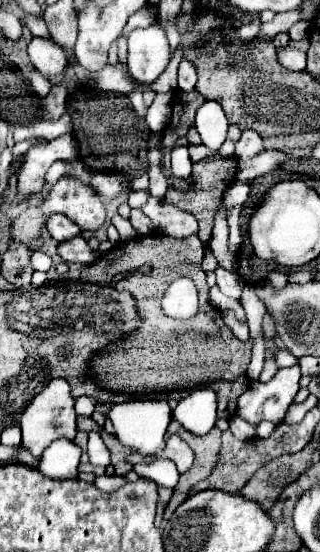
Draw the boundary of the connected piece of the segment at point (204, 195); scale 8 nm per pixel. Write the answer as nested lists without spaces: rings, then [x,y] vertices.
[[[213,154],[209,158],[203,158],[199,162],[193,164],[193,186],[191,190],[187,190],[183,196],[179,196],[179,190],[169,190],[165,194],[165,202],[191,212],[197,220],[199,220],[199,240],[207,246],[209,238],[211,238],[211,230],[215,224],[215,214],[217,208],[221,204],[221,198],[225,194],[225,190],[235,182],[235,172],[237,172],[237,160],[235,158],[219,158],[219,154]]]

